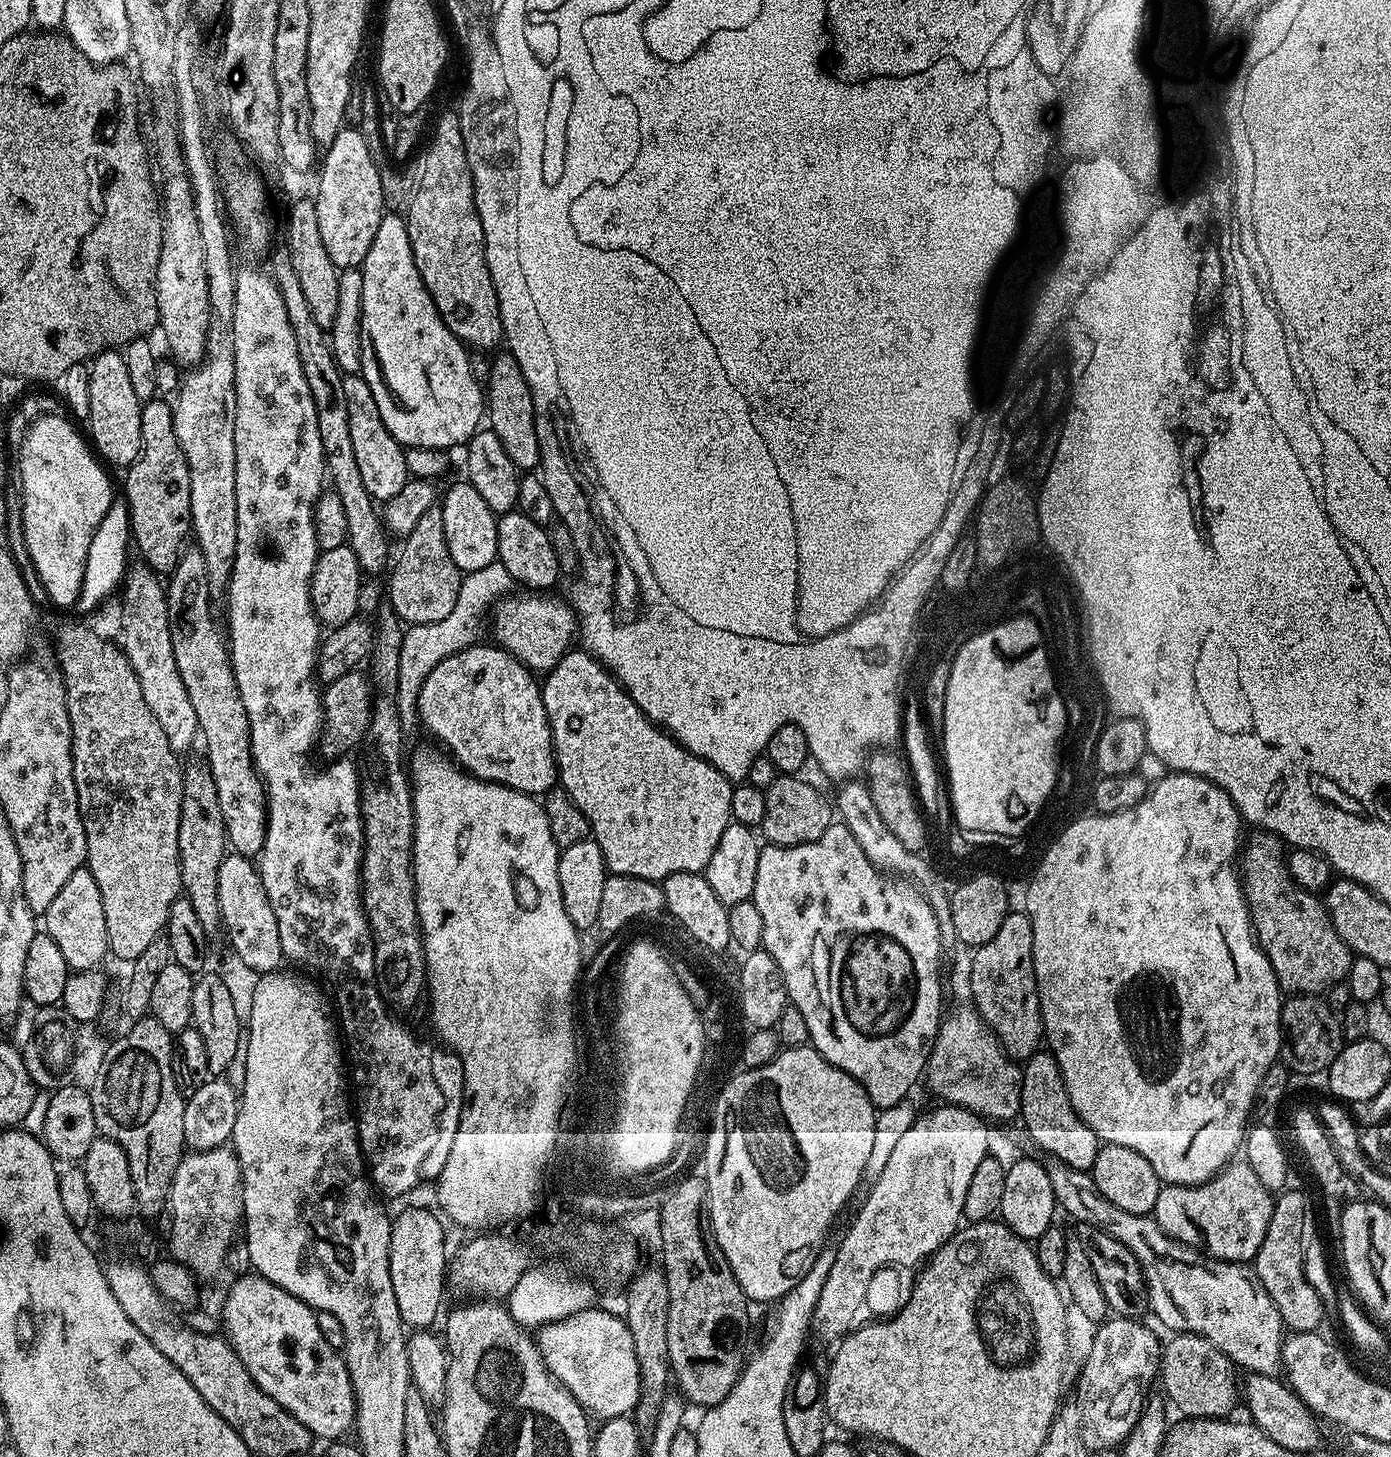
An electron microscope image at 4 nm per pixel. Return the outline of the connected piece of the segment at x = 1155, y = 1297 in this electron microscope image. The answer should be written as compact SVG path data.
M1045 1155L1042 1160L1046 1174L1050 1174L1050 1186L1054 1186L1054 1198L1061 1209L1064 1208L1080 1224L1090 1224L1101 1228L1106 1234L1110 1234L1140 1264L1144 1275L1144 1284L1148 1288L1147 1307L1165 1324L1177 1333L1192 1332L1195 1336L1206 1338L1222 1354L1226 1354L1237 1369L1244 1368L1245 1373L1257 1372L1262 1375L1279 1377L1282 1372L1280 1359L1282 1358L1282 1346L1286 1339L1286 1329L1282 1318L1278 1314L1278 1306L1266 1294L1266 1286L1256 1276L1255 1267L1244 1262L1234 1260L1215 1260L1213 1256L1202 1254L1201 1249L1191 1248L1188 1244L1178 1242L1167 1236L1158 1226L1158 1222L1151 1216L1139 1216L1130 1214L1126 1210L1118 1210L1114 1202L1110 1202L1098 1190L1091 1171L1083 1172L1066 1166L1058 1158Z

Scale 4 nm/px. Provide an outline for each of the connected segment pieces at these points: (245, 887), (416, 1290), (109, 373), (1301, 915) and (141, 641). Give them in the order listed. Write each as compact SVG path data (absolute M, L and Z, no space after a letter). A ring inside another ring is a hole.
M229 851L224 861L220 863L218 870L218 906L220 907L220 922L222 932L228 935L228 944L232 952L249 968L252 974L267 974L277 971L284 960L282 942L278 942L278 924L274 918L274 912L270 910L270 898L266 898L266 890L260 881L260 873L257 865L252 864L247 855Z
M408 1208L392 1221L390 1282L394 1285L394 1298L398 1298L400 1321L412 1330L428 1330L433 1327L432 1323L440 1312L440 1303L446 1291L450 1252L448 1254L448 1248L444 1245L445 1221L433 1212L428 1208Z
M119 351L100 352L91 361L88 373L90 374L90 414L86 427L92 431L91 443L101 461L109 465L110 463L117 464L121 470L127 469L140 456L142 401L138 398L138 394L134 394L134 385L130 383L130 373L127 372L126 362Z
M1271 834L1256 835L1260 836L1254 837L1249 844L1247 841L1243 845L1242 859L1238 864L1238 871L1244 886L1244 896L1248 900L1248 913L1252 919L1252 930L1256 933L1256 943L1266 954L1266 958L1276 975L1276 980L1285 993L1327 993L1328 989L1341 983L1347 977L1354 953L1338 934L1338 930L1334 930L1327 907L1321 901L1319 904L1316 901L1319 899L1313 893L1303 892L1290 878L1286 852L1281 841Z
M146 568L141 569L132 570L123 579L118 644L142 686L142 698L146 698L146 706L150 706L166 742L170 742L173 752L183 754L190 751L192 743L198 740L198 714L194 714L194 706L186 694L186 686L182 686L182 678L174 662L174 646L165 611L168 607L165 585L159 575Z

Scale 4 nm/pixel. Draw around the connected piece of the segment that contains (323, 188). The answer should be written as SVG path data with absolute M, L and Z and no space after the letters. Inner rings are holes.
M359 127L340 129L332 145L323 153L319 168L320 181L316 184L314 199L318 210L318 230L322 233L326 254L330 254L330 262L334 262L337 270L359 268L366 258L366 250L370 250L370 242L374 242L378 222L382 222L386 215L382 182Z

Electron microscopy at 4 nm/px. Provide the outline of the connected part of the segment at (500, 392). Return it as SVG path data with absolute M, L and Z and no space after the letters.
M507 350L501 352L488 372L488 384L486 380L486 420L487 423L492 423L489 424L490 431L498 434L498 442L502 442L510 462L514 462L518 470L532 470L540 462L538 430L534 422L534 398L512 353Z

